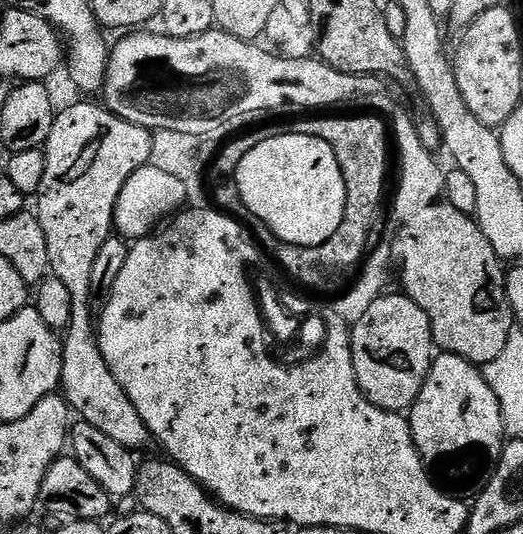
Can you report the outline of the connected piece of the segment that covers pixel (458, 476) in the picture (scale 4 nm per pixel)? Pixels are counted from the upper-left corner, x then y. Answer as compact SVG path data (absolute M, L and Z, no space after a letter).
M437 354L422 385L422 393L418 393L407 420L412 427L416 452L436 486L461 501L476 499L495 473L506 442L502 409L498 405L498 397L494 397L494 389L490 389L487 374L477 364L462 357Z

